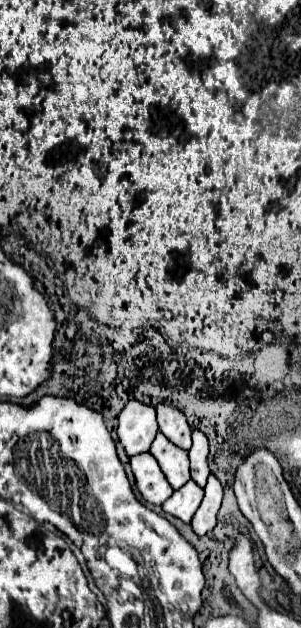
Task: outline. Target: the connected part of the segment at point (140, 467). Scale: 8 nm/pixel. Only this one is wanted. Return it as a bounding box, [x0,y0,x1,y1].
[131,452,173,506]

